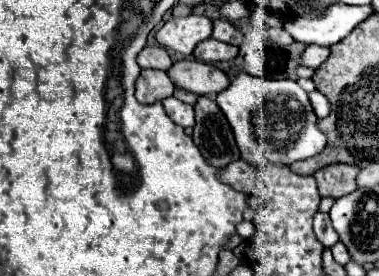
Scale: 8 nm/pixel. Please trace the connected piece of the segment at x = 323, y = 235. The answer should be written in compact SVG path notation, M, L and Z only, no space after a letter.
M318 211L318 213L314 215L314 233L316 233L318 241L320 241L324 247L332 247L332 245L338 241L338 235L336 235L336 231L332 229L332 221L330 221L330 215L328 215L328 213Z

